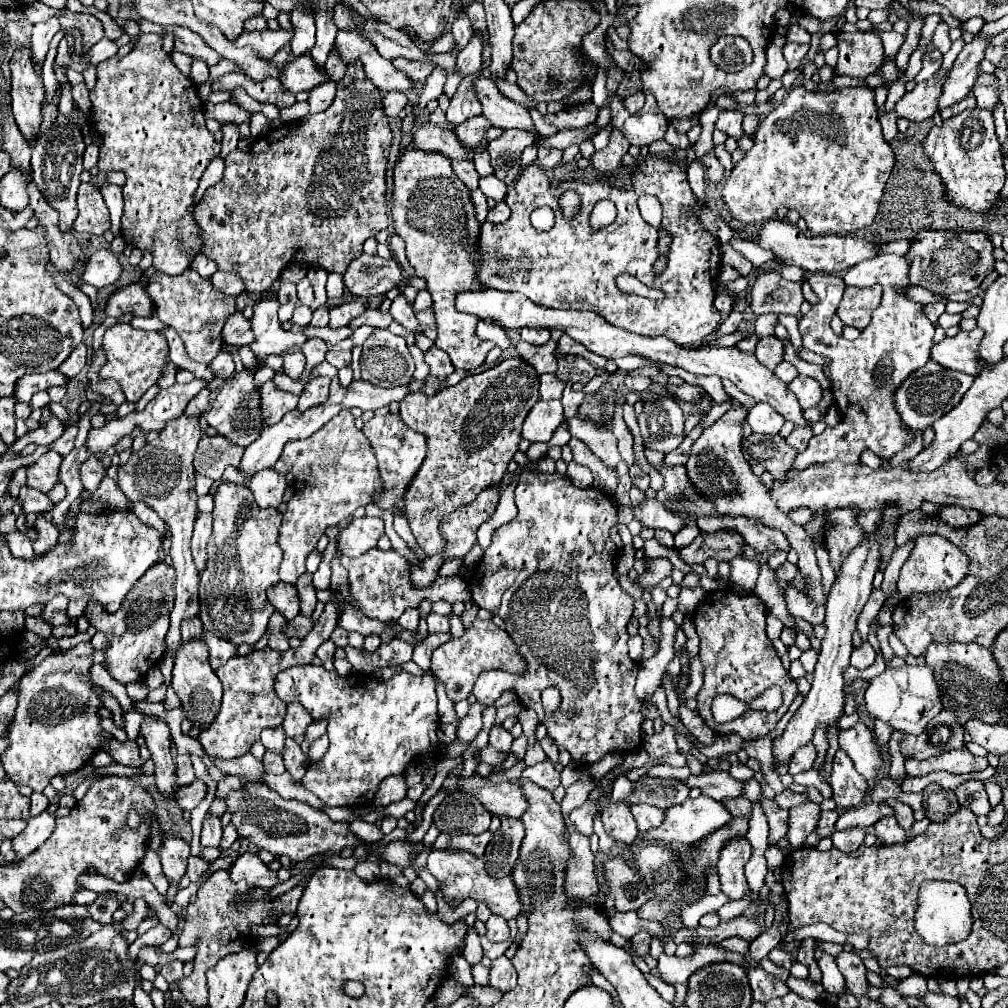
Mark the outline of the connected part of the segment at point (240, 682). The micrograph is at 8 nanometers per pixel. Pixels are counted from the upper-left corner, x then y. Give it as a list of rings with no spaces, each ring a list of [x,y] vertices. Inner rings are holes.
[[[334,593],[334,599],[326,603],[326,609],[322,617],[318,619],[316,627],[302,639],[302,645],[298,649],[288,649],[284,653],[274,651],[270,647],[262,651],[254,651],[246,657],[236,657],[230,659],[226,665],[222,665],[216,675],[222,681],[224,687],[224,697],[220,711],[216,719],[202,729],[200,733],[200,743],[204,751],[210,757],[216,759],[234,759],[242,757],[250,751],[252,743],[260,739],[260,731],[266,727],[278,727],[284,721],[286,715],[286,703],[282,703],[274,691],[274,679],[280,671],[294,667],[294,665],[308,665],[314,659],[316,649],[330,637],[330,633],[338,627],[338,615],[340,615],[340,593]]]

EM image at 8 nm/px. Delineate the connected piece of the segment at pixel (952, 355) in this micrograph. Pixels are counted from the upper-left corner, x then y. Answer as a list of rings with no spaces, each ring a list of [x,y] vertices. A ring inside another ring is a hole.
[[[972,329],[970,333],[960,331],[956,337],[946,337],[938,345],[932,347],[932,359],[936,363],[942,363],[948,369],[962,371],[966,375],[976,377],[982,369],[980,365],[984,359],[980,357],[980,341],[982,341],[982,329]]]

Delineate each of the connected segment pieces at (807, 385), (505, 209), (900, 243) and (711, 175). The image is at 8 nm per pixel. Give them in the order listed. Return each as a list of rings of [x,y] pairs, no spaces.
[[[798,375],[792,383],[788,383],[790,391],[794,391],[794,395],[800,401],[802,409],[810,409],[816,407],[822,401],[822,387],[816,379],[806,377],[806,375]]]
[[[498,203],[494,209],[488,211],[486,223],[494,223],[494,225],[498,225],[498,223],[508,221],[508,217],[510,217],[510,207],[508,207],[506,203]]]
[[[900,239],[885,243],[880,247],[880,255],[883,254],[905,255],[911,246],[911,242],[912,241],[908,239]]]
[[[712,151],[706,153],[700,161],[702,161],[702,165],[706,167],[706,177],[708,177],[708,181],[712,181],[712,183],[722,181],[722,177],[724,177],[724,167],[720,165],[720,161],[716,159],[716,155],[714,155]]]

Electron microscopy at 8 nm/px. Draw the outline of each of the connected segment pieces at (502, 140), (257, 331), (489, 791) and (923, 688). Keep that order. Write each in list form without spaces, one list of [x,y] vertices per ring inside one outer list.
[[[508,129],[498,139],[488,143],[490,163],[494,169],[494,175],[510,185],[522,171],[520,167],[520,155],[526,149],[526,145],[532,145],[534,137],[526,135],[526,131]]]
[[[262,299],[254,307],[254,317],[252,317],[252,331],[256,335],[254,343],[248,347],[258,359],[258,365],[266,363],[268,355],[284,355],[286,349],[294,345],[302,345],[307,340],[305,333],[288,332],[280,327],[278,321],[278,299]]]
[[[474,773],[468,779],[458,781],[464,793],[474,795],[496,817],[510,815],[520,817],[528,809],[528,799],[520,789],[520,783],[490,783],[486,777]]]
[[[928,665],[886,667],[882,675],[870,681],[870,687],[866,693],[868,693],[866,711],[876,719],[886,721],[896,731],[902,731],[908,735],[920,735],[926,729],[926,725],[942,711],[942,701],[934,679],[934,671]]]

